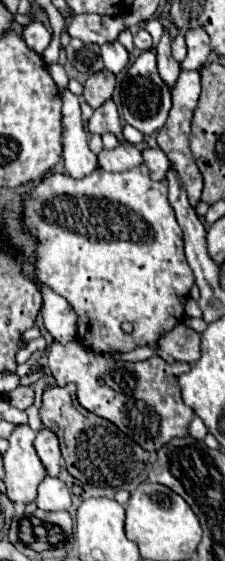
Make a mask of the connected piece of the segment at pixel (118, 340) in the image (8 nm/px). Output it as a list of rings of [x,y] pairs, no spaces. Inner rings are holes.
[[[135,166],[127,172],[119,172],[119,174],[109,174],[103,172],[101,168],[97,168],[93,174],[75,180],[67,174],[51,174],[45,176],[37,186],[35,192],[29,194],[29,198],[25,196],[25,222],[27,226],[33,230],[33,234],[37,236],[37,270],[39,270],[39,280],[43,284],[47,284],[55,294],[63,296],[73,310],[79,316],[77,322],[77,340],[85,346],[91,348],[95,352],[107,352],[107,350],[117,350],[117,352],[129,352],[135,346],[143,346],[143,344],[155,344],[159,340],[161,334],[169,332],[171,328],[175,328],[181,320],[183,320],[183,304],[189,296],[189,288],[195,284],[195,276],[185,260],[185,252],[183,252],[183,236],[181,236],[181,228],[173,216],[173,208],[169,206],[167,200],[167,182],[153,182],[147,174],[147,166]],[[123,322],[131,322],[133,324],[133,334],[127,336],[121,332],[121,324]]]

